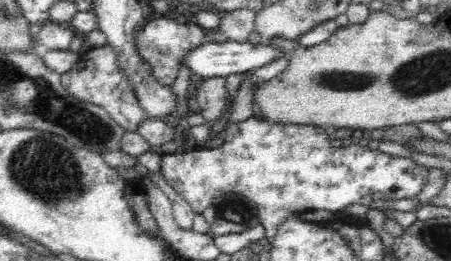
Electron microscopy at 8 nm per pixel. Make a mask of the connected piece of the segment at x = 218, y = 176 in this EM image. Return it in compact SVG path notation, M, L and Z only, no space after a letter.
M251 116L245 121L230 123L226 137L218 149L202 149L188 153L164 154L160 158L160 177L171 185L182 199L187 201L194 213L202 214L204 209L224 193L239 193L250 198L258 208L259 223L265 227L264 242L272 242L278 228L292 215L301 212L328 210L339 212L358 203L364 195L382 193L388 199L410 199L429 180L433 168L416 163L411 157L392 157L380 151L371 151L364 142L355 142L349 147L336 149L322 127L310 125L286 125L267 122Z

